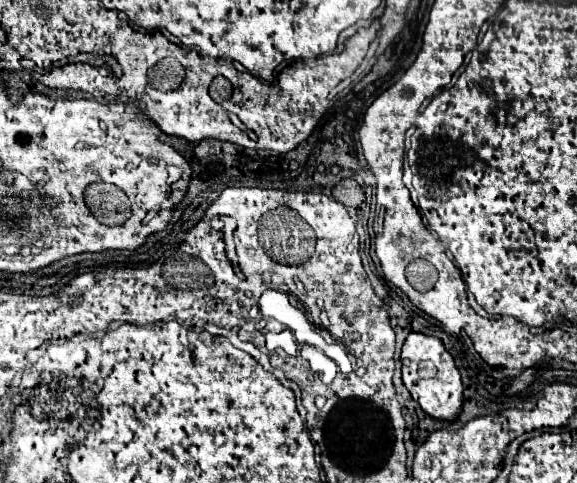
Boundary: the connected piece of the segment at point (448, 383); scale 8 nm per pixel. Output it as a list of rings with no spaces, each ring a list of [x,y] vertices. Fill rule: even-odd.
[[[411,332],[403,344],[401,362],[403,362],[403,384],[411,392],[413,400],[421,406],[421,410],[435,420],[453,422],[463,406],[463,386],[459,370],[451,354],[443,348],[441,340],[419,332]]]

